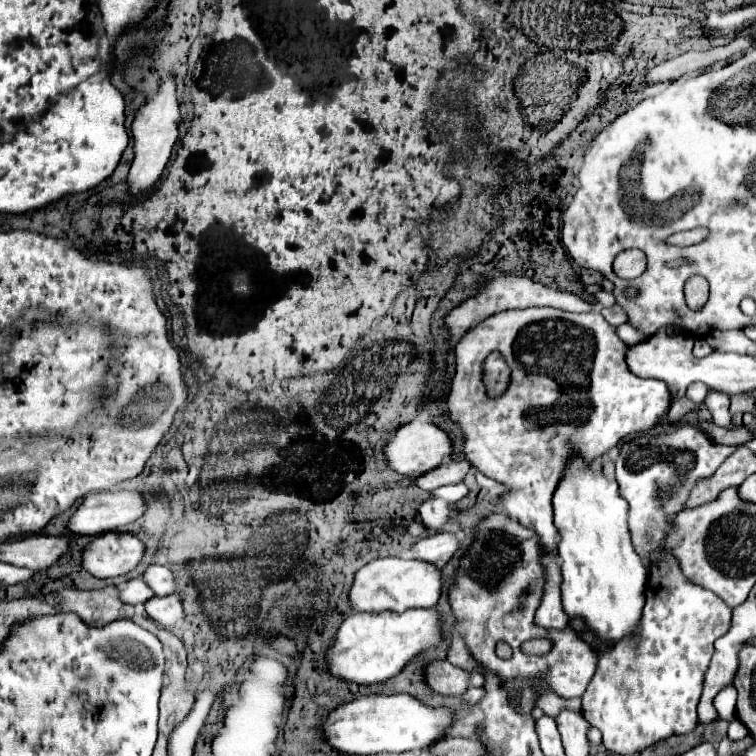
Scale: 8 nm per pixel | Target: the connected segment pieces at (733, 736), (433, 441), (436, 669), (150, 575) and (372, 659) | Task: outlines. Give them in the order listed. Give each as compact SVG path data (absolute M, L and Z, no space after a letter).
M738 719L730 722L727 736L732 741L741 740L749 734L747 727Z
M419 414L413 422L401 426L393 438L383 448L383 454L389 462L389 468L399 474L425 474L437 466L441 466L453 454L453 438L445 430L441 430L427 414Z
M435 660L427 666L427 684L437 694L461 696L469 688L469 672L453 666L447 660Z
M151 564L151 566L145 570L143 580L155 590L157 596L169 596L169 594L177 592L175 576L173 576L173 572L171 572L167 566Z
M411 608L401 614L351 614L337 630L335 646L329 650L333 676L355 684L379 684L397 676L413 658L433 650L443 640L441 614L435 608Z

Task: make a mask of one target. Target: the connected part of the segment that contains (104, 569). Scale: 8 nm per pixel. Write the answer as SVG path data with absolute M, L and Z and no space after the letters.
M105 532L83 552L83 568L97 578L131 572L143 558L145 544L129 532Z

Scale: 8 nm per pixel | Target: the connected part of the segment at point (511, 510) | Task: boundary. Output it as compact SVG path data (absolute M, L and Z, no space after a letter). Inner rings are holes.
M525 308L493 314L471 328L455 348L457 372L447 400L450 418L465 432L465 458L485 476L511 488L511 492L501 498L499 508L539 536L545 568L545 590L535 612L535 622L541 628L563 630L567 626L567 618L561 608L561 570L551 498L569 458L577 454L585 460L585 464L591 464L595 458L617 446L625 436L653 430L669 410L669 388L665 382L635 376L625 362L627 348L629 346L617 338L615 326L605 322L599 312L573 314L557 308ZM491 352L499 352L511 368L509 386L499 398L489 398L483 384L483 362Z

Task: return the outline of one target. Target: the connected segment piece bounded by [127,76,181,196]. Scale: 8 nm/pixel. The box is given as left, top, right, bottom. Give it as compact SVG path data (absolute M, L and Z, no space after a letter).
M165 76L159 92L137 110L135 122L131 126L133 138L135 138L135 160L131 164L129 178L127 178L131 196L141 196L143 192L147 192L163 174L163 168L169 162L173 144L177 140L177 122L179 120L181 120L181 114L179 114L179 102L175 98L175 82L171 76Z

